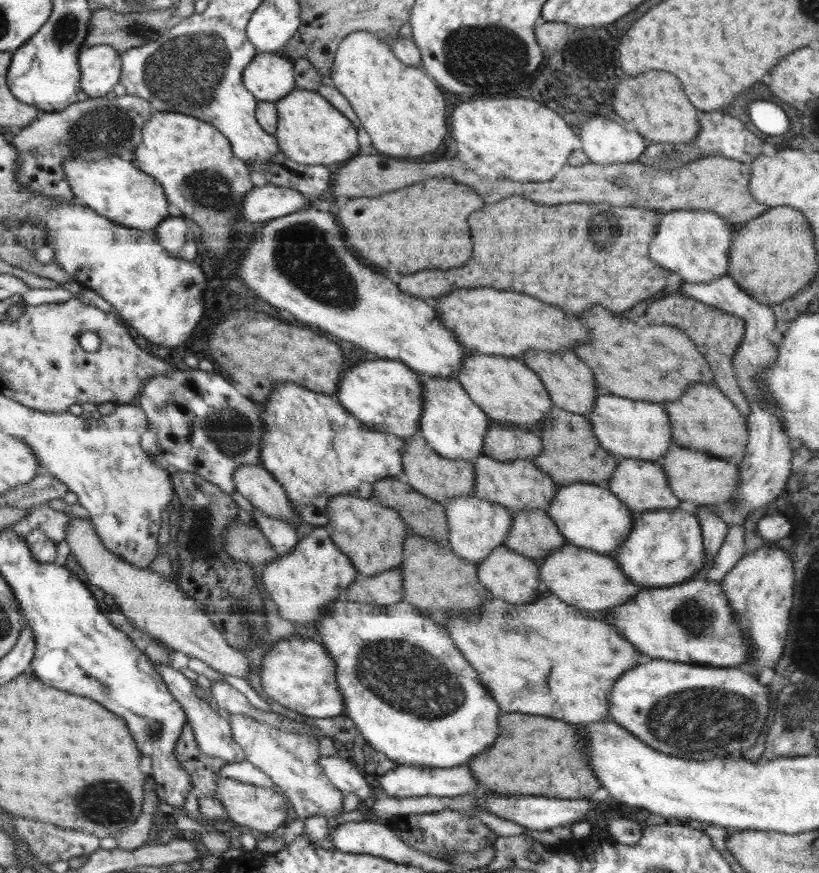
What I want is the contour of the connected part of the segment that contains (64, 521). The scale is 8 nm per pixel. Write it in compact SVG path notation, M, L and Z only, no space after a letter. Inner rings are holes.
M48 504L35 505L28 508L30 513L16 523L14 528L9 528L20 537L30 535L34 530L40 529L49 540L62 542L66 539L66 531L69 527L69 516L63 512L56 511Z

